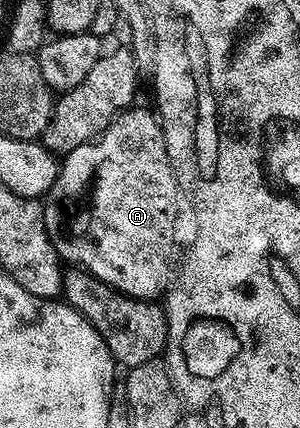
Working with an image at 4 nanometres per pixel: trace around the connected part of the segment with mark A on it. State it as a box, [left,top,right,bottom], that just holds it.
[42,108,180,302]

